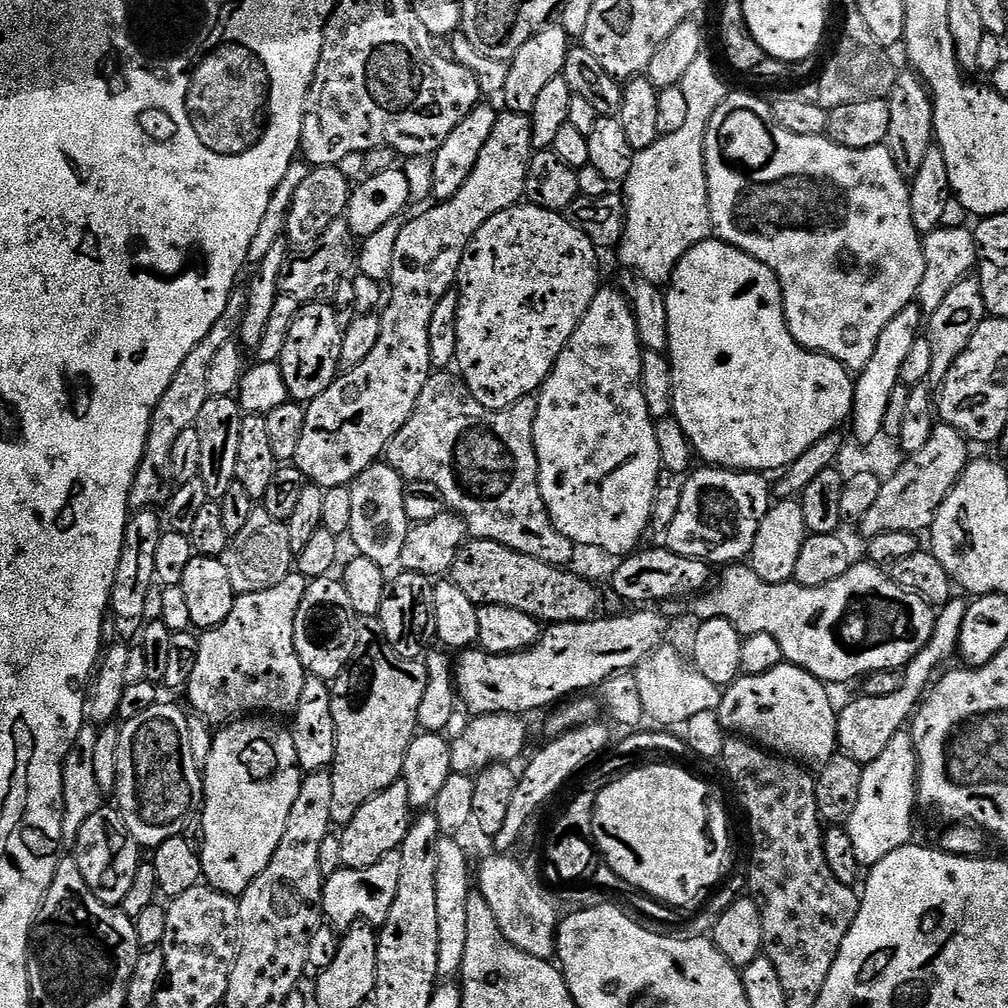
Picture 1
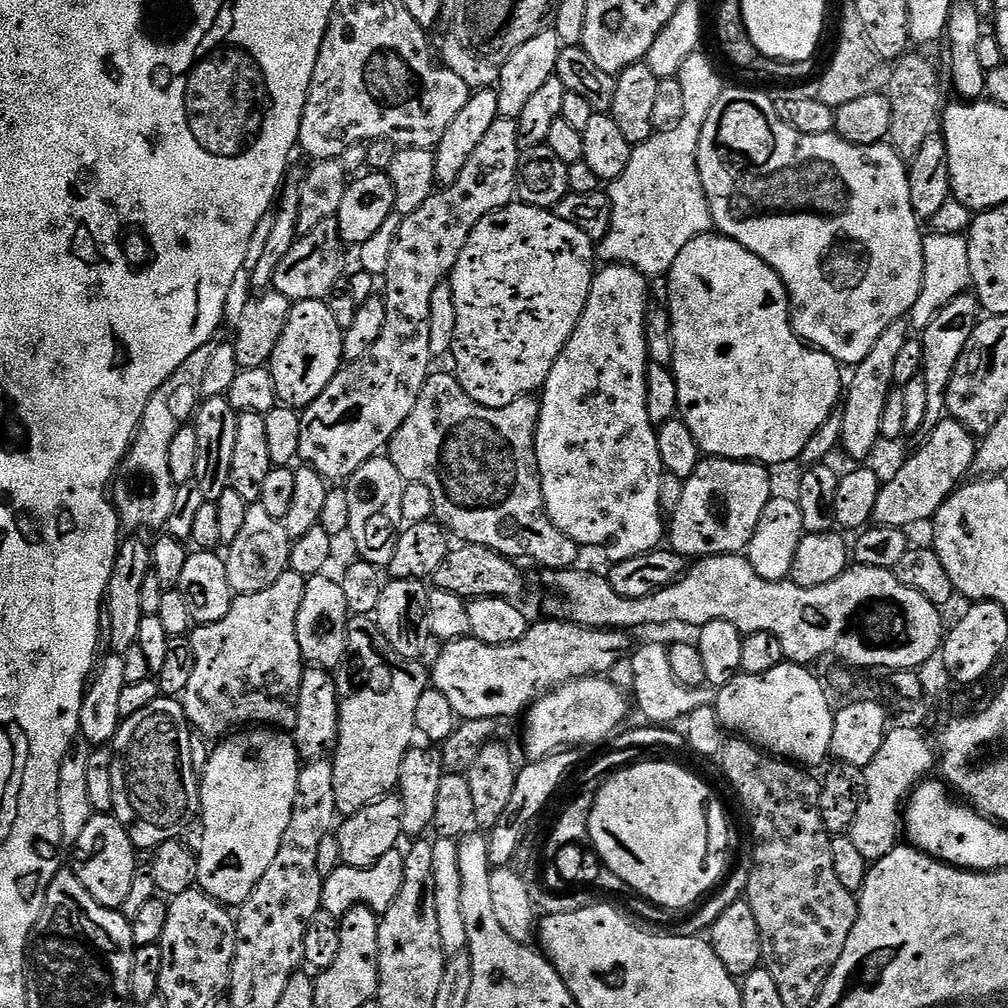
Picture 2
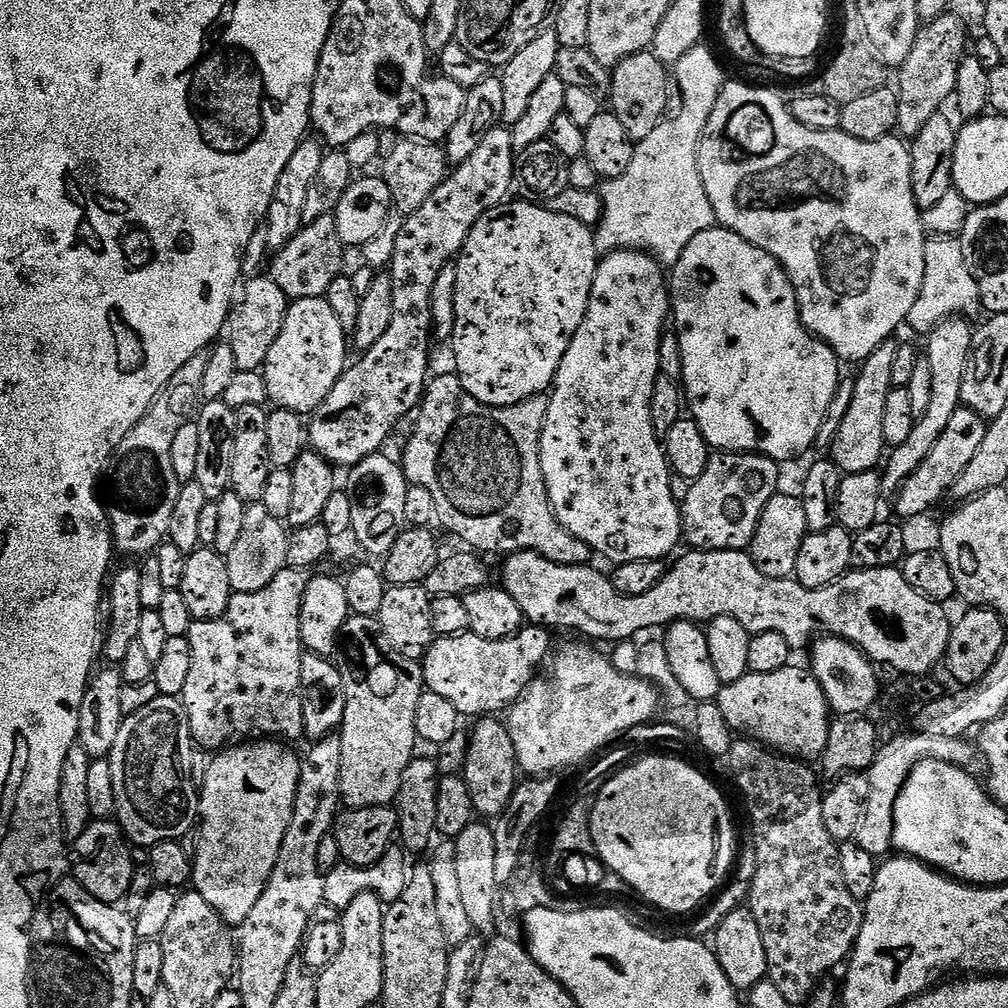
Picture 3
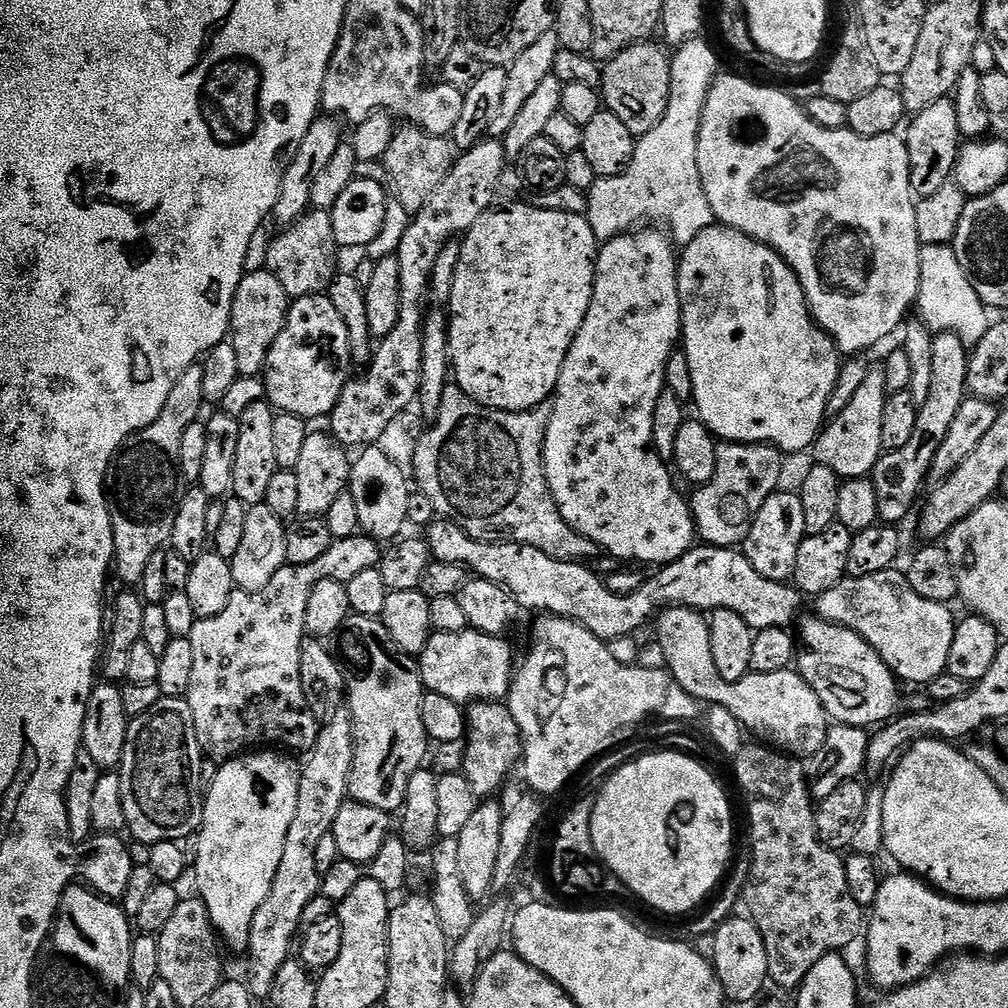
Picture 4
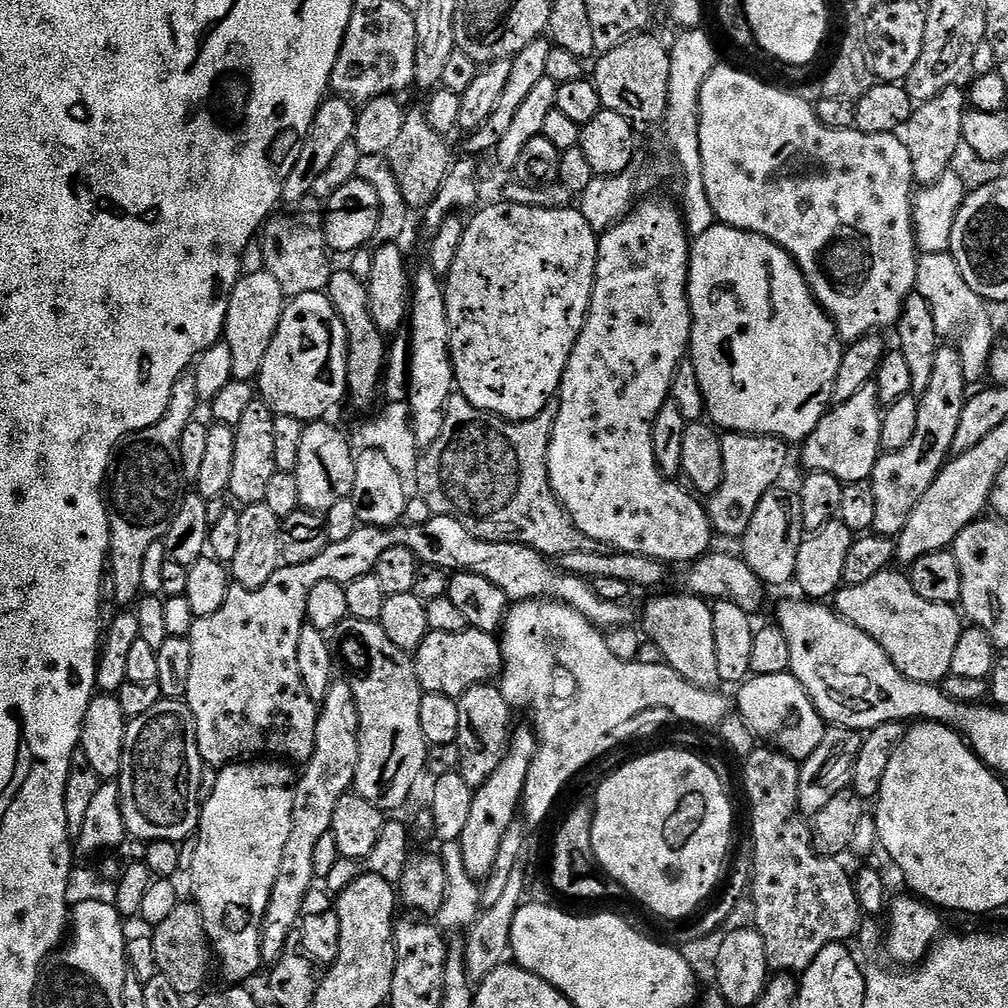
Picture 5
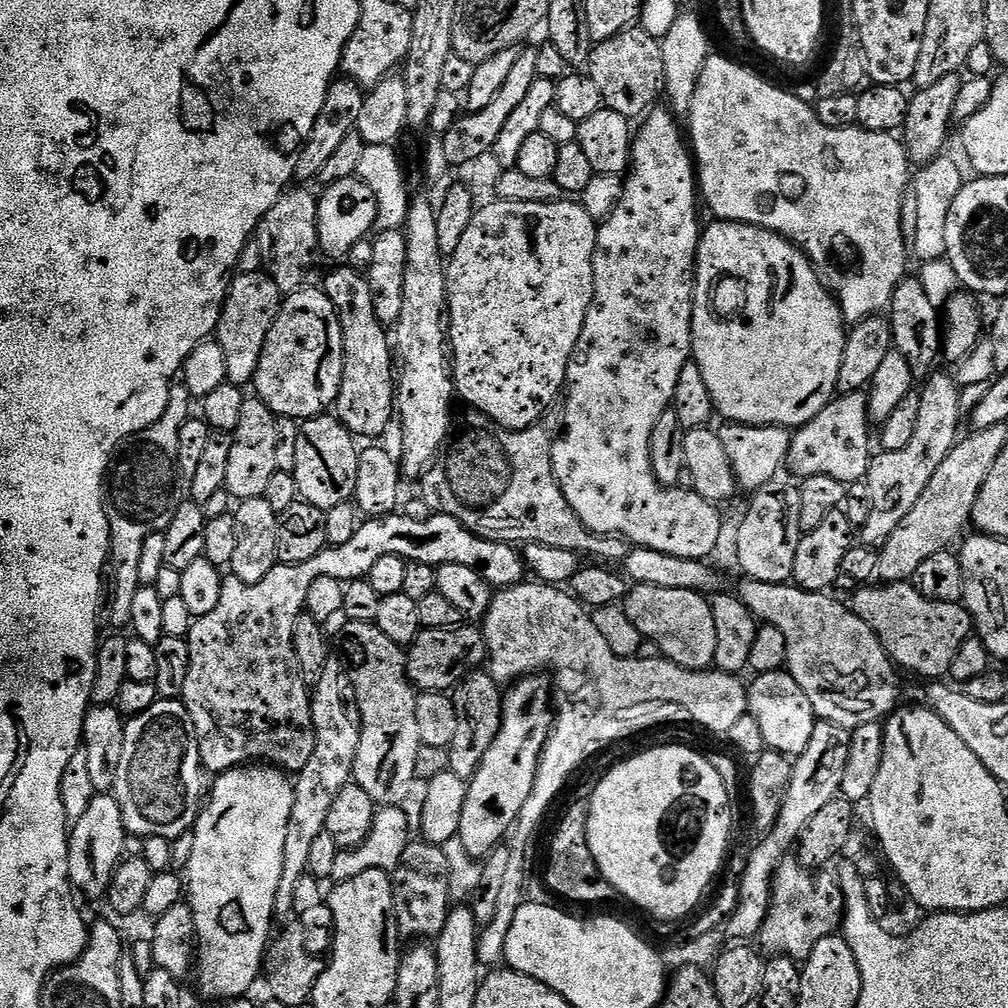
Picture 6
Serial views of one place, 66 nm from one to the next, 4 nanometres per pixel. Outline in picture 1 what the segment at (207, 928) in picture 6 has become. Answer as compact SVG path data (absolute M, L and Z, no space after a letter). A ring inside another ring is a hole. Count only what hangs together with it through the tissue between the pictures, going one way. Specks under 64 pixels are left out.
M241 718L221 727L213 735L212 749L209 752L206 766L202 771L204 778L204 803L202 805L202 811L204 811L204 845L201 843L198 848L200 864L204 868L203 879L211 887L218 889L219 892L226 893L227 896L238 898L250 886L250 882L254 882L254 878L258 878L258 874L262 874L262 870L266 870L270 858L274 858L274 850L278 850L278 842L282 842L282 834L286 834L286 822L290 818L290 810L294 806L294 798L298 798L302 773L298 766L298 754L294 754L294 738L287 727L279 728L276 724L279 723L273 722L268 718Z

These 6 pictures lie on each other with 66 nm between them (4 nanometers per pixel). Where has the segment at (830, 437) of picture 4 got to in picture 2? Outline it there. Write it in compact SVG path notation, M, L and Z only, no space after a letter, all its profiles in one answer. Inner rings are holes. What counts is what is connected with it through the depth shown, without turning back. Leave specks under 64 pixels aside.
M897 322L891 324L882 334L882 338L878 338L878 342L874 346L874 350L870 350L870 354L866 354L866 358L861 364L855 365L852 381L847 381L846 395L842 400L842 411L844 421L842 422L842 438L840 439L843 451L848 451L850 455L856 459L856 462L864 462L868 455L876 448L876 443L881 443L882 437L882 410L886 410L886 402L888 395L894 390L892 379L894 378L894 362L898 359L898 354L902 351L902 346L906 346L906 342L910 339L910 328L907 323Z

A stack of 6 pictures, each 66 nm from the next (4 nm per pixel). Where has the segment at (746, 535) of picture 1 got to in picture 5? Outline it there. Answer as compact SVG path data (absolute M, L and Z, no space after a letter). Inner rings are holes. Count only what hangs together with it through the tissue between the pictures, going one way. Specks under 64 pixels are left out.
M725 431L720 436L722 470L721 485L715 493L709 495L706 500L708 517L712 523L713 533L724 536L743 537L744 532L750 526L750 518L754 518L754 510L758 510L758 502L771 488L777 487L781 483L780 475L784 472L784 467L788 464L789 445L778 439L776 436L755 436L745 432Z

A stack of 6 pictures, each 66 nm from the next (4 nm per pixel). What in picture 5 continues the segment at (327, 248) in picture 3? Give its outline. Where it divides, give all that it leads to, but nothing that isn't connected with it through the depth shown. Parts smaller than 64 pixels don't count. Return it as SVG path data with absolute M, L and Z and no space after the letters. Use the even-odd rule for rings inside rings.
M304 210L289 211L292 212L289 216L273 215L265 223L260 240L264 271L274 274L274 279L282 285L284 295L288 298L298 294L324 292L334 271L333 257L324 233L325 213L300 211Z

